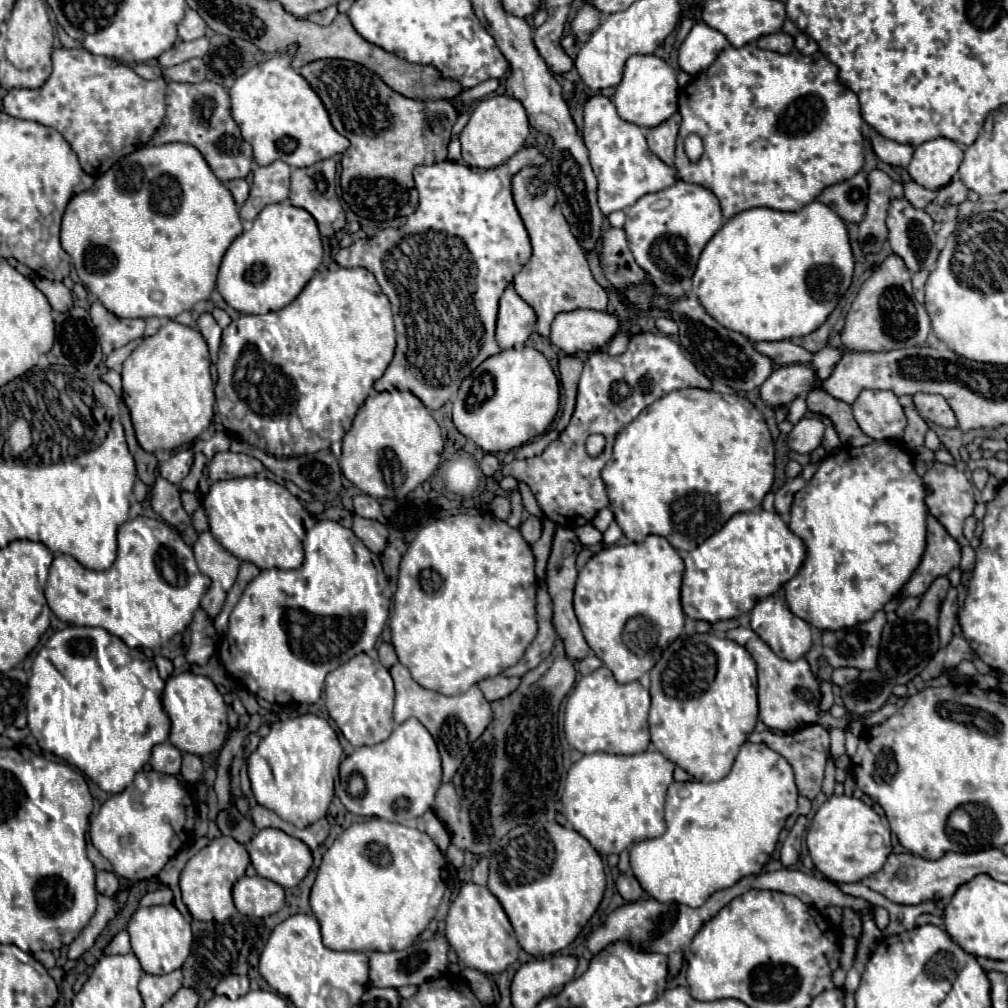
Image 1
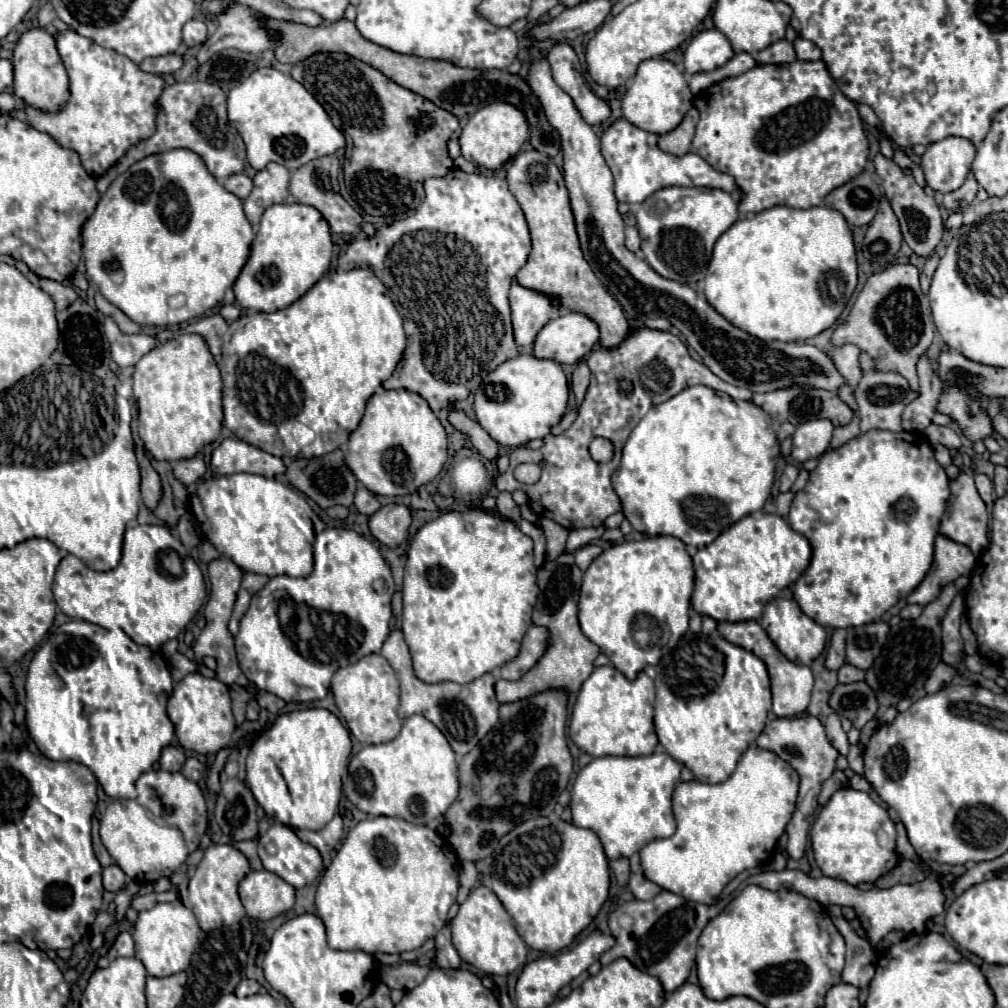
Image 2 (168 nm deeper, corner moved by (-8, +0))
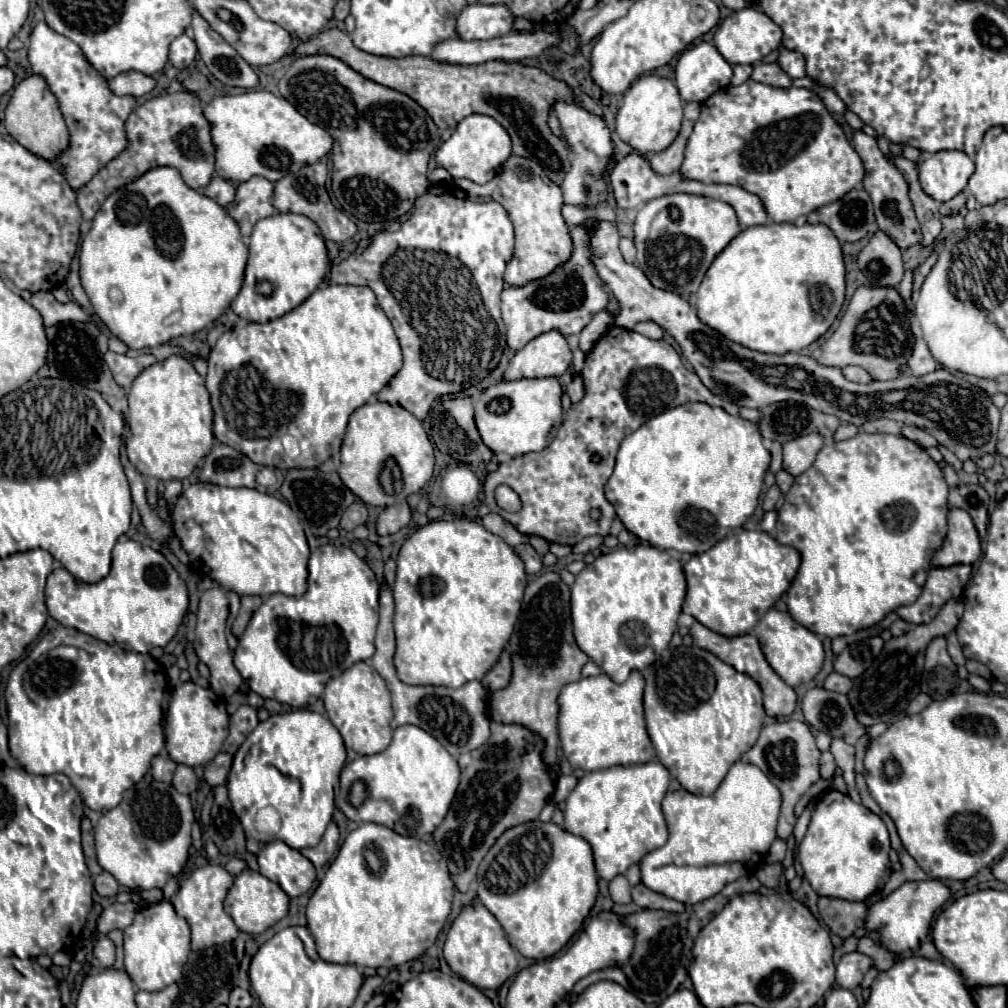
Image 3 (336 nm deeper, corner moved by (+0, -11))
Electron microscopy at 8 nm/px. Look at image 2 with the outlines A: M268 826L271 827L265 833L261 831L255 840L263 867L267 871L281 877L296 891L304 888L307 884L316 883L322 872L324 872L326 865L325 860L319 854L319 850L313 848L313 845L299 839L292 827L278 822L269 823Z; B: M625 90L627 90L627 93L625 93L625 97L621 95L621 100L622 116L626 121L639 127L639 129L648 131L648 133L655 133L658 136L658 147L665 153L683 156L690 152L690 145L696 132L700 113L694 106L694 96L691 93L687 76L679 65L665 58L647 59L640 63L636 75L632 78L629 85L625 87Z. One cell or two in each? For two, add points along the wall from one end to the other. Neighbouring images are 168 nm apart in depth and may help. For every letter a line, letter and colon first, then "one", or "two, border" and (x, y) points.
A: one
B: two, border (693, 106), (686, 112), (678, 125), (669, 132), (658, 136)

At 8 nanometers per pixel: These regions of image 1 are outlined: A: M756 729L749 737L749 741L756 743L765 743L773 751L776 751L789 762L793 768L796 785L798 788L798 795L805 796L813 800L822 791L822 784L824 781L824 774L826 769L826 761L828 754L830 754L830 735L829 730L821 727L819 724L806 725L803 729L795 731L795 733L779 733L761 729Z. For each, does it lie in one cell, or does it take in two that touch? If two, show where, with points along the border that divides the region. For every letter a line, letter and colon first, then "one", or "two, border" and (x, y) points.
A: one

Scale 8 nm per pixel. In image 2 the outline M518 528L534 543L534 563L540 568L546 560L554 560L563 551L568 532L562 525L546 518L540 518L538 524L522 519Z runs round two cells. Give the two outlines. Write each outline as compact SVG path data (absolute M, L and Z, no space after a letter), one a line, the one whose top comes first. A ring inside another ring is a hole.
M540 518L538 526L546 537L546 558L554 560L563 551L568 532L562 525L558 525L551 519Z
M522 519L518 523L518 528L521 532L525 533L525 536L528 536L532 539L534 543L534 563L535 566L540 568L546 562L546 537L542 529L539 528L538 524L529 523Z

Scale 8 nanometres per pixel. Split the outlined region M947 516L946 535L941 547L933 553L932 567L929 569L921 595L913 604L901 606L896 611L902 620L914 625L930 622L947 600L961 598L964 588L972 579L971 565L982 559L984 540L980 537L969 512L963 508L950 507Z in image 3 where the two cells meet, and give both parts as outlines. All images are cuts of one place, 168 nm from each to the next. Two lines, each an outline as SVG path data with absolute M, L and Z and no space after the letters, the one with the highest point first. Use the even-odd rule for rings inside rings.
M963 508L948 509L946 535L942 545L933 553L932 566L938 568L955 564L973 565L982 559L984 540L973 518Z
M965 564L930 567L921 595L913 604L901 606L896 613L914 625L930 622L947 600L962 597L964 588L972 579L971 571L971 565Z

